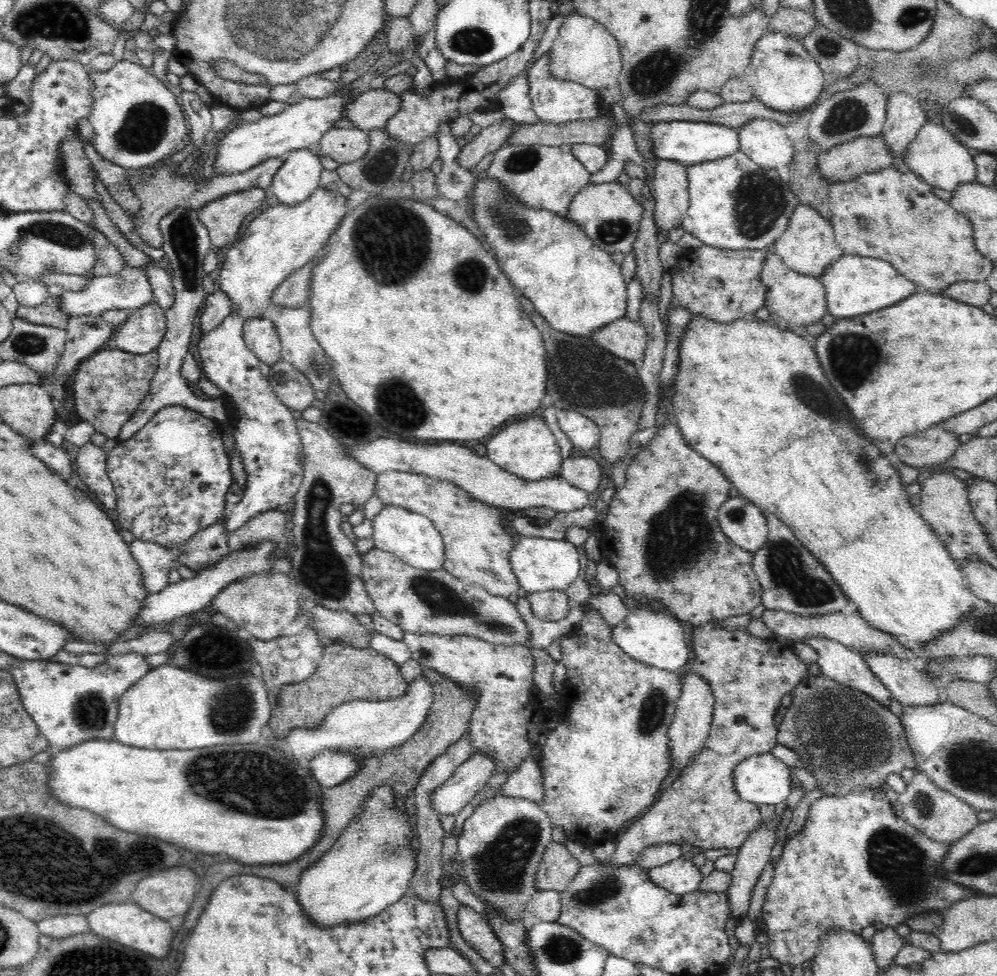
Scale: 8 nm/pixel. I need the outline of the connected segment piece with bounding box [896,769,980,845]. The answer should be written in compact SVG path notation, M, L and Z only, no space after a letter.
M916 769L912 780L907 784L905 791L899 794L896 807L908 824L915 826L922 831L928 838L935 842L946 845L952 842L958 842L962 836L968 834L973 828L976 828L980 822L977 811L972 806L960 800L947 790L938 788L928 775Z

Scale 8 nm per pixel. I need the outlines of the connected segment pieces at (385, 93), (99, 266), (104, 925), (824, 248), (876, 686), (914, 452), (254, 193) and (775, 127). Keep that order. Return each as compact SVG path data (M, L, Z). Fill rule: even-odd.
M370 89L346 104L344 117L362 130L382 128L402 108L398 93L384 89Z
M94 221L89 222L89 227L93 230L91 232L91 241L93 248L95 248L95 261L91 270L93 276L115 275L125 269L127 266L126 261L124 261L118 248L96 229L98 226Z
M106 904L100 910L88 914L88 925L92 933L104 938L116 938L116 942L136 948L140 952L150 954L156 960L162 960L170 952L170 944L174 941L175 931L167 919L159 918L143 910L138 904Z
M800 204L794 209L788 228L772 247L790 270L816 278L826 270L826 266L844 255L841 246L836 242L832 223L814 207L806 204Z
M824 637L810 638L806 644L818 651L821 676L871 696L888 708L893 694L870 670L859 652Z
M934 426L902 438L895 444L893 453L906 465L923 468L947 461L959 446L958 434Z
M252 188L226 194L199 210L199 221L207 228L212 248L222 248L240 236L242 220L260 208L265 189Z
M752 119L738 134L739 149L764 169L789 168L799 147L788 139L782 125L772 119Z

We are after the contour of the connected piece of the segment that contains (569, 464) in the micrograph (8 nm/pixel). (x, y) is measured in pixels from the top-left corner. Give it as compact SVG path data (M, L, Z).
M570 457L561 462L560 475L572 486L590 494L597 490L600 484L602 469L594 457Z

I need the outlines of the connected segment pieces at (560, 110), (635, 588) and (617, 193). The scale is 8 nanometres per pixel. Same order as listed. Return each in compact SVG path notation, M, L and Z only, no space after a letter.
M549 52L542 54L528 72L528 85L530 85L530 97L532 97L532 109L536 111L538 119L542 123L562 124L568 121L589 121L598 116L600 109L600 94L598 90L586 88L577 82L560 80L551 75L549 66L551 56Z
M676 419L667 423L663 428L658 427L656 436L640 450L627 468L626 481L620 487L612 501L609 504L609 510L604 522L599 524L601 537L600 546L602 547L602 558L607 560L619 574L619 584L621 584L625 592L623 598L626 605L650 603L655 600L660 600L662 604L670 609L679 620L690 622L695 628L702 623L710 623L712 620L720 620L728 618L728 616L739 616L741 614L748 614L758 604L761 603L761 584L758 575L753 571L753 555L747 550L736 546L729 538L722 532L717 521L717 512L720 506L730 498L729 491L732 482L728 480L719 468L716 468L707 458L692 450L684 441L684 437L680 435L680 428L676 425Z
M618 180L600 184L590 183L581 188L572 199L567 212L568 219L580 225L596 247L609 253L622 252L626 255L633 250L633 244L640 230L640 220L644 214L642 199L634 198Z

